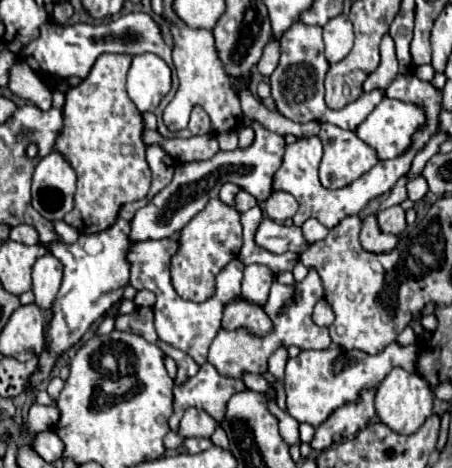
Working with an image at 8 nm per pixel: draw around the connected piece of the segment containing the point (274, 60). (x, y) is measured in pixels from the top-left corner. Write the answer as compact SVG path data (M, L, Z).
M271 38L267 42L267 46L263 48L263 56L261 56L259 64L257 64L257 70L263 76L271 76L271 72L277 68L277 64L279 64L279 44L281 44L279 40Z

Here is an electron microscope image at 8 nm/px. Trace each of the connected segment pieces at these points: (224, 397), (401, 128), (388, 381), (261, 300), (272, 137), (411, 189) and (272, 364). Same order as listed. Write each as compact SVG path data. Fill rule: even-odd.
M205 362L199 368L197 376L193 376L191 380L187 380L181 386L175 386L175 390L173 390L175 408L173 408L173 416L169 418L171 430L179 428L179 420L183 416L183 412L191 406L205 410L217 422L221 422L227 400L239 390L245 390L245 384L239 378L219 376L219 372L215 372L215 366Z
M385 96L381 104L367 116L367 120L355 130L355 134L363 142L367 142L371 148L375 148L379 160L391 160L395 156L401 156L411 146L415 132L423 128L423 124L427 124L427 116L419 104L407 104L407 102L391 100Z
M393 368L387 378L377 386L375 408L383 424L399 434L413 434L431 414L433 414L433 390L429 384L415 372L403 368Z
M251 264L245 268L243 276L243 292L241 298L249 304L263 306L267 302L267 292L273 284L275 276L271 276L269 268L263 268L261 264Z
M253 122L255 140L249 148L237 148L231 152L217 152L209 160L201 162L185 162L175 168L175 176L169 186L165 186L147 206L143 206L135 218L131 220L131 234L133 242L143 240L161 240L175 236L195 214L199 214L211 198L219 196L219 188L225 182L233 182L245 192L253 194L259 202L265 202L267 196L273 192L273 176L281 166L285 140L283 136L263 128L259 122Z
M423 176L407 182L407 196L409 196L409 200L413 200L413 202L421 200L421 198L427 194L427 190L429 190L429 188L427 188L427 182L425 182Z
M279 348L279 350L273 352L273 356L269 358L269 372L273 374L275 380L283 380L285 364L287 364L287 348Z

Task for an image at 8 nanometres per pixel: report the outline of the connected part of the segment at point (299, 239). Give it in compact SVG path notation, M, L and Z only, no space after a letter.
M263 218L261 226L259 226L259 230L255 234L255 242L269 252L303 254L309 248L309 242L305 240L299 226L283 226L283 224L277 224L275 220L267 220L267 218Z

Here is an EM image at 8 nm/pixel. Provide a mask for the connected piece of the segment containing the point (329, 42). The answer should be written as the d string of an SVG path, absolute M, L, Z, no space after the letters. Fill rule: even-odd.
M345 14L331 18L323 26L323 40L329 64L337 64L339 60L343 60L351 48L351 20Z

